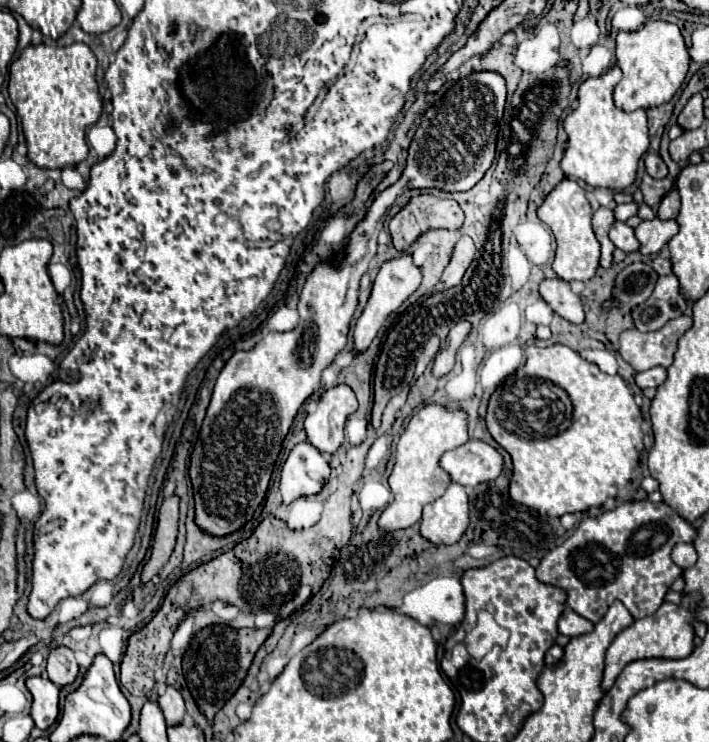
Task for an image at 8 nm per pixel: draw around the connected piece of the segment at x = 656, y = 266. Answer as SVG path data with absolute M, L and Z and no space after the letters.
M658 255L652 259L652 269L658 273L658 275L670 275L672 273L672 267L670 267L670 259L666 255Z

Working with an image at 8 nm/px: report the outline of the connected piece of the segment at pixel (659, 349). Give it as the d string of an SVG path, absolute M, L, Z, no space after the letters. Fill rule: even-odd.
M688 315L670 319L662 329L652 333L642 333L638 329L628 329L620 335L618 353L634 371L646 371L650 367L672 363L678 337L692 325Z

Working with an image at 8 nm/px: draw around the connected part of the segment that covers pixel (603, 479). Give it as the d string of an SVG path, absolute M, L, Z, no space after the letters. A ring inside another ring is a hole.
M528 345L524 351L526 363L492 393L486 413L486 427L490 435L510 453L514 463L510 499L548 517L584 513L590 507L599 511L615 509L617 506L608 505L617 505L621 495L633 495L642 479L650 475L649 469L643 468L640 461L640 451L645 448L642 443L645 435L642 435L640 423L641 428L651 427L649 411L644 413L641 409L640 413L641 405L638 405L638 399L634 399L635 393L630 391L631 384L627 380L620 375L602 373L594 363L588 363L566 345L552 345L544 349ZM538 383L544 383L544 387L548 385L548 389L538 389Z

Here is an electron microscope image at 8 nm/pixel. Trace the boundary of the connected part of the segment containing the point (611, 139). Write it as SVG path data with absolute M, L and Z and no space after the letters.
M612 67L600 77L590 77L580 83L578 107L564 119L568 143L560 161L560 167L568 177L576 177L592 187L606 187L612 191L624 191L634 183L638 161L650 145L646 111L636 109L626 113L616 109L612 101L612 91L620 77L622 71Z

